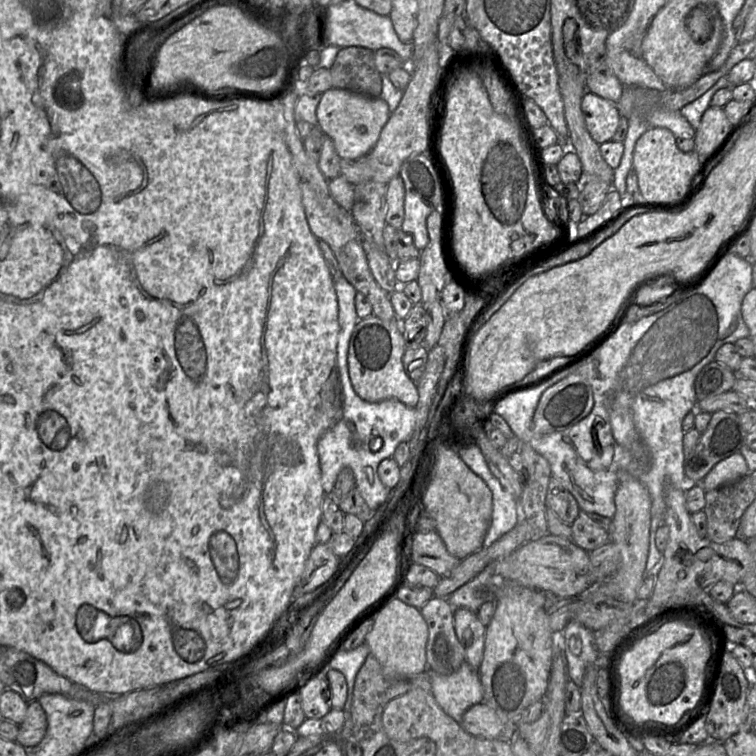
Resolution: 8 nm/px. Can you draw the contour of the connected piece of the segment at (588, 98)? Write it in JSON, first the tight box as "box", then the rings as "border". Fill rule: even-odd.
{"box":[581,91,619,144],"border":[[[586,91],[581,100],[586,128],[593,140],[602,144],[611,141],[619,122],[617,102],[610,102],[592,92]]]}

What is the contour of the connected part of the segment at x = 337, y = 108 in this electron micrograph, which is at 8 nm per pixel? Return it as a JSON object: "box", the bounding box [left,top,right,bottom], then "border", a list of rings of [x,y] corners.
{"box":[316,88,391,160],"border":[[[331,88],[322,94],[316,115],[319,128],[325,136],[333,140],[339,156],[347,160],[358,160],[369,154],[376,145],[391,112],[383,99]]]}

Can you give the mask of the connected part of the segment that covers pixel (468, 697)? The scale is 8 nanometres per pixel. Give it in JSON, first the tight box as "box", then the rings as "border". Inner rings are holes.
{"box":[429,662,484,724],"border":[[[464,662],[460,668],[450,674],[441,675],[429,670],[432,693],[443,711],[461,724],[463,714],[473,705],[482,703],[484,698],[483,687],[479,671]]]}

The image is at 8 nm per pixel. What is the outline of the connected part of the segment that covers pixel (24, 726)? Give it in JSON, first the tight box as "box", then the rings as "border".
{"box":[16,700,47,748],"border":[[[38,700],[27,702],[26,716],[24,721],[19,725],[16,742],[25,748],[33,748],[45,736],[47,717]]]}

